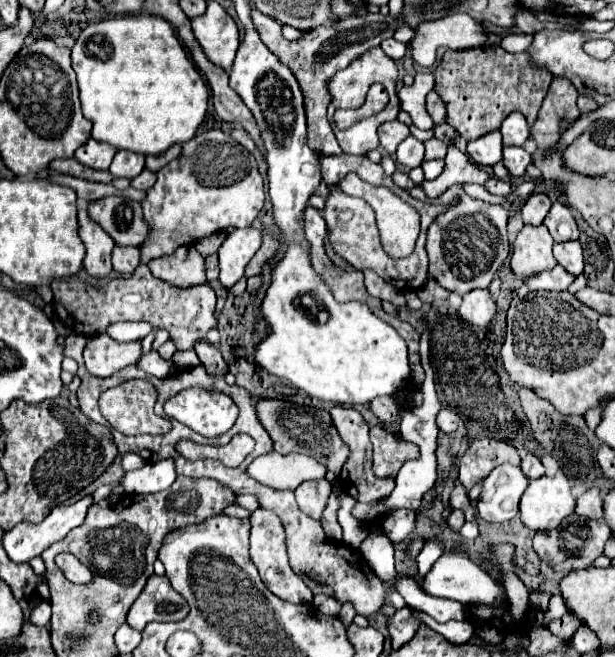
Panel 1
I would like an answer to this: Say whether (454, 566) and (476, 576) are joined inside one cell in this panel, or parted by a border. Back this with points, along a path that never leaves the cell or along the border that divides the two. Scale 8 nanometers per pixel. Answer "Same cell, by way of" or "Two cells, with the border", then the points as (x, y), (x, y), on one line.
Same cell, by way of (465, 575)

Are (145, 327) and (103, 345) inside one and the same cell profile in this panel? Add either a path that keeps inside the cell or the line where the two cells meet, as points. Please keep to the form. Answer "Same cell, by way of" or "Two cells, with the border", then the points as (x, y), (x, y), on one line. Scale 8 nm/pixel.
Two cells, with the border (106, 333), (113, 340), (116, 340), (120, 343), (129, 343), (135, 341), (136, 339), (141, 339)

